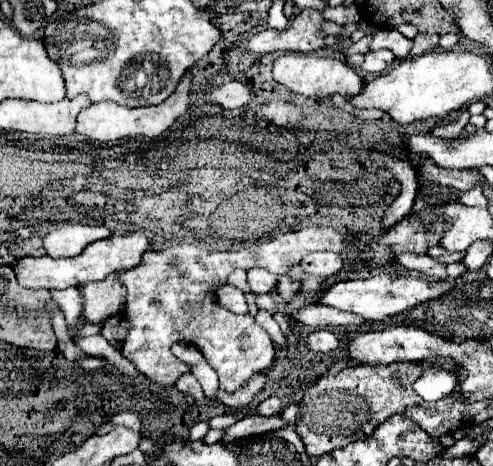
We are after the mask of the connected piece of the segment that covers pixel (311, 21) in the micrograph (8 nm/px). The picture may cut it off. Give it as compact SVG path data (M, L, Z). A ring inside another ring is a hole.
M303 9L299 15L295 15L287 29L275 31L275 29L263 29L257 35L253 35L249 41L245 41L245 51L253 55L263 55L271 51L299 51L299 53L311 53L323 47L323 35L319 31L323 23L323 15L315 9Z

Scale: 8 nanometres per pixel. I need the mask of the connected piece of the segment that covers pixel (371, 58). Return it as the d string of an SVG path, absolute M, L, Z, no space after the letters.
M379 49L379 51L373 51L373 53L367 53L365 55L365 61L361 65L363 71L369 71L369 73L383 73L385 69L389 69L395 61L395 55L389 53L387 49Z

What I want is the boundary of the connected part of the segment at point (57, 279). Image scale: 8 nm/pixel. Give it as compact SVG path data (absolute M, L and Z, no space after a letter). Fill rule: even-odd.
M133 231L127 235L111 235L107 239L101 239L97 243L91 243L89 247L83 249L81 255L69 257L69 259L51 259L49 255L45 257L23 257L15 263L15 275L19 285L27 289L65 289L65 287L81 287L89 281L101 281L109 273L119 273L125 269L131 269L141 263L143 253L149 251L149 239L141 231Z

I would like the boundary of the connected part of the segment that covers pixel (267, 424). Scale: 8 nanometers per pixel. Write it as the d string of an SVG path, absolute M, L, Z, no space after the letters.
M251 415L251 417L245 417L245 419L237 421L235 425L227 427L223 437L221 437L221 443L227 443L227 441L231 443L231 441L247 439L247 437L253 437L253 435L277 431L277 429L283 429L283 425L285 425L285 421L279 415L273 415L273 417Z

